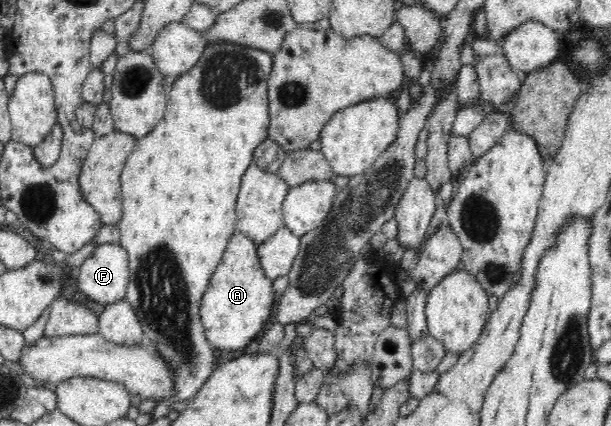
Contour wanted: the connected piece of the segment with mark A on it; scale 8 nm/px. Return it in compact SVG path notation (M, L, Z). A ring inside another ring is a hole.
M235 231L202 297L199 315L205 336L210 346L222 354L248 346L259 338L264 324L270 321L275 290L260 265L257 246L246 234Z

